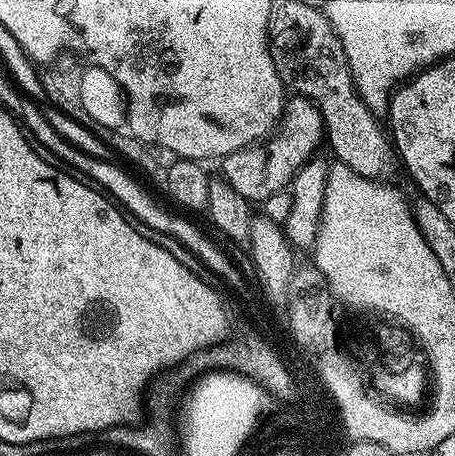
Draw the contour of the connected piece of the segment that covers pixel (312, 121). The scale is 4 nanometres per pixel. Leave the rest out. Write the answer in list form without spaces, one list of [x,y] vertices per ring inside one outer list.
[[[292,97],[285,102],[284,114],[280,116],[275,131],[268,136],[263,145],[243,147],[225,155],[222,160],[222,178],[249,204],[260,205],[265,199],[283,192],[291,184],[292,179],[307,165],[309,159],[317,154],[316,151],[325,142],[326,132],[320,110],[309,99]]]

